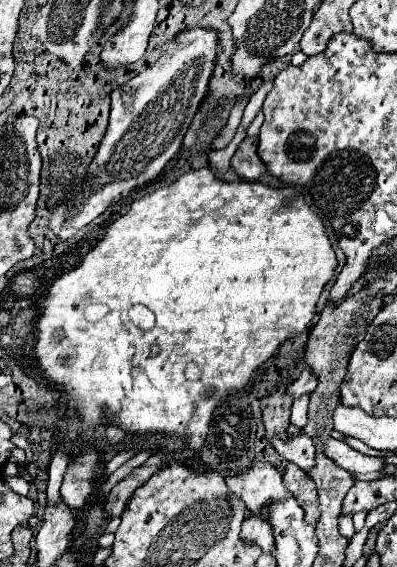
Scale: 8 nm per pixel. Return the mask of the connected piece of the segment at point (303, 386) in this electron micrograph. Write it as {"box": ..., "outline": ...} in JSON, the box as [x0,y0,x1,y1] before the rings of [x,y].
{"box":[288,369,318,399],"outline":[[[306,369],[296,381],[292,381],[292,383],[288,385],[288,395],[290,395],[292,399],[298,399],[298,397],[302,397],[302,395],[310,395],[310,393],[316,389],[316,385],[318,385],[318,381],[316,381],[314,373],[310,373],[310,369]]]}

